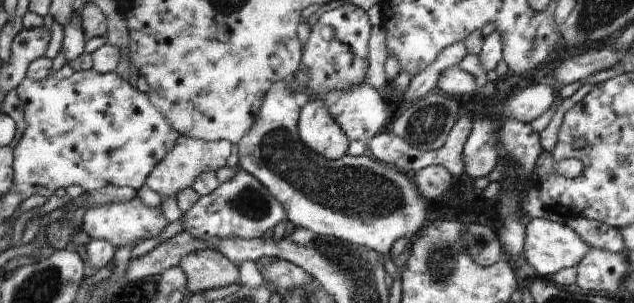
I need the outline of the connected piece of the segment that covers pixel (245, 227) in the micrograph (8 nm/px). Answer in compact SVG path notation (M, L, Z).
M236 165L236 175L227 182L221 183L209 195L202 196L199 201L182 216L184 230L188 230L195 238L213 240L214 238L262 238L266 231L274 229L280 222L287 221L287 213L279 200L260 183L259 179L250 175Z

